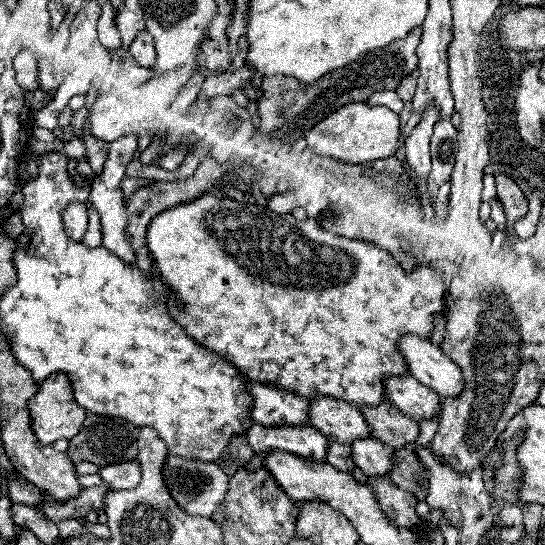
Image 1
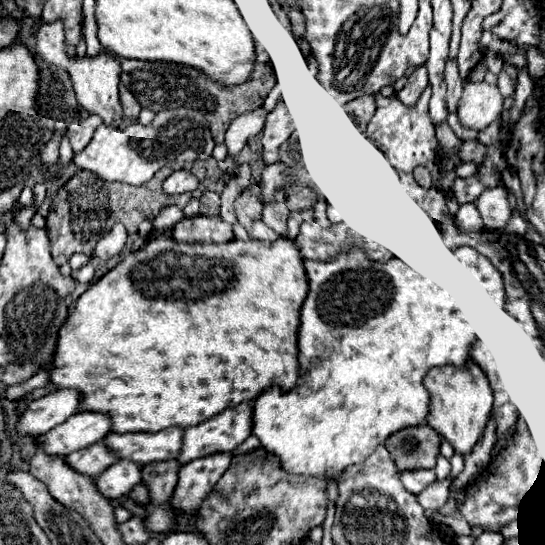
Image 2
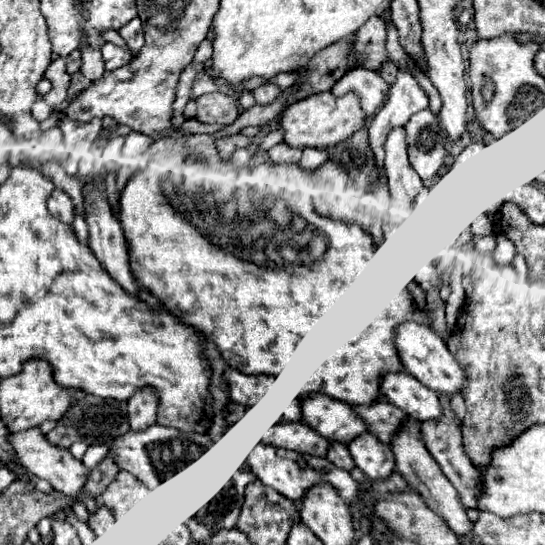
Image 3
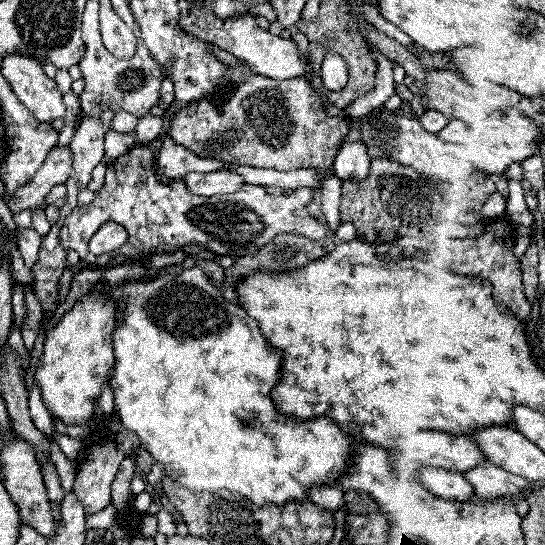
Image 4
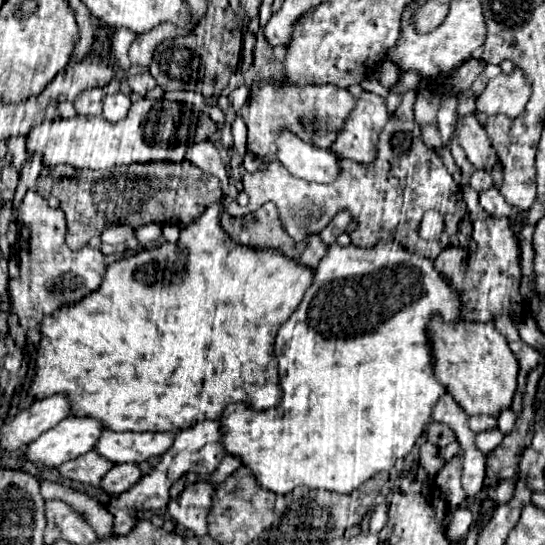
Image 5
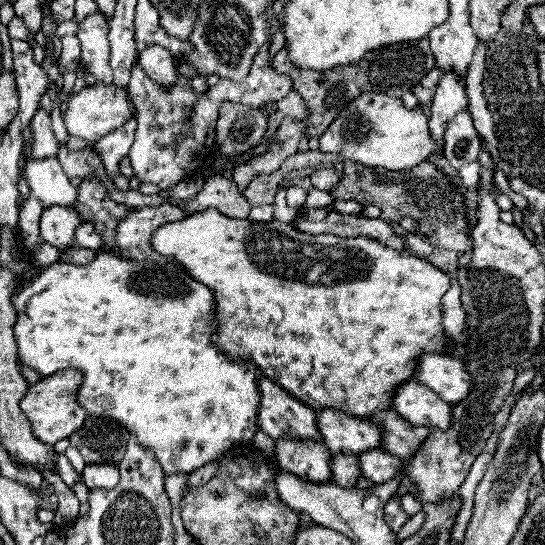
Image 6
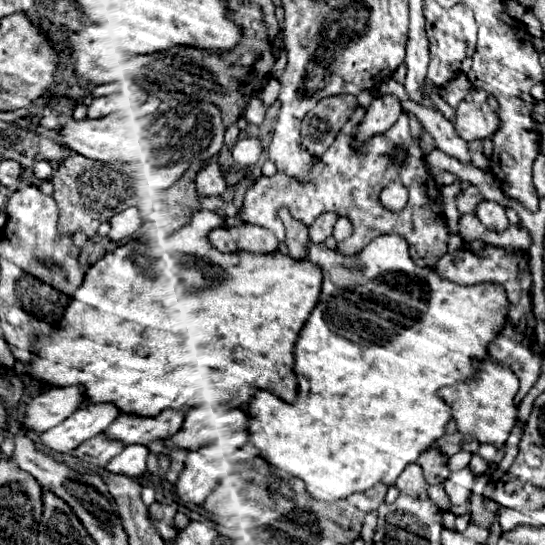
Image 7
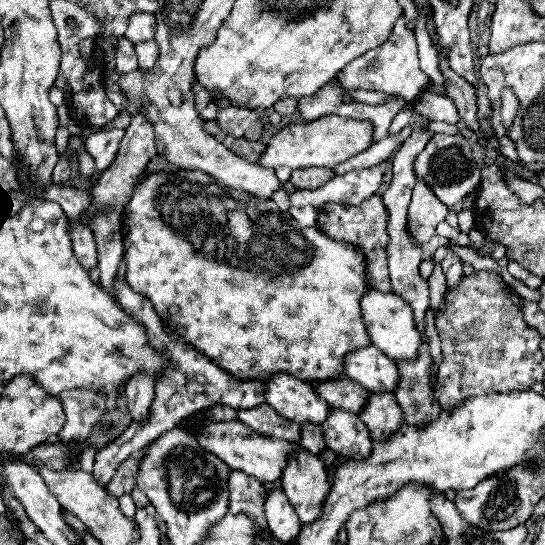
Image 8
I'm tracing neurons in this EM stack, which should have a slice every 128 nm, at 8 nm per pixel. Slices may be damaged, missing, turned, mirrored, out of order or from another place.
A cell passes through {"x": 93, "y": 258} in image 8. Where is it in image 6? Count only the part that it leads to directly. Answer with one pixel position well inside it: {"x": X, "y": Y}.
{"x": 58, "y": 224}

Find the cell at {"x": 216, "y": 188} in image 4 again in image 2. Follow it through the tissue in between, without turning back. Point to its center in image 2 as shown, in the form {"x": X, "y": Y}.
{"x": 357, "y": 38}

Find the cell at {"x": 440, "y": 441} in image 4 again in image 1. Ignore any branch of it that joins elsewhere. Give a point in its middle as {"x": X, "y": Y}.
{"x": 343, "y": 423}

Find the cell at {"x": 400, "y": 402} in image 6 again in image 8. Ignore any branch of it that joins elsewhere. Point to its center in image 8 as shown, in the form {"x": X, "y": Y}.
{"x": 376, "y": 373}

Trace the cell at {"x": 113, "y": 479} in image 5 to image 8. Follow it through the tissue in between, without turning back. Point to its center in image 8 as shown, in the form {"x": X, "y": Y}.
{"x": 345, "y": 434}

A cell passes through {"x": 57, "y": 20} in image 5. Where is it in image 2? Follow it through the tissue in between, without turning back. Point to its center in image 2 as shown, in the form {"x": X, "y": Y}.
{"x": 0, "y": 94}

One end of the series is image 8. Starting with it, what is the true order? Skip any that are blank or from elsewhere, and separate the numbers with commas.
8, 3, 1, 6, 2, 7, 5, 4

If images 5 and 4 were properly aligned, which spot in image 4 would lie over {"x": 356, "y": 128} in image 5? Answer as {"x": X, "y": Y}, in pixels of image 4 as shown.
{"x": 177, "y": 144}

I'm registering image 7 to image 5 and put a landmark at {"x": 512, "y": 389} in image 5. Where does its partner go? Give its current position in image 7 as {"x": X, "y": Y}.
{"x": 506, "y": 407}

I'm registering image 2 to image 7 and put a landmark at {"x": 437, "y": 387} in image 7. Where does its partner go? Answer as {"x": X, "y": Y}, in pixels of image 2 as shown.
{"x": 410, "y": 374}

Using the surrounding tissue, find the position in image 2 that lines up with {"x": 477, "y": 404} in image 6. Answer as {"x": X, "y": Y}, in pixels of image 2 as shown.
{"x": 38, "y": 425}

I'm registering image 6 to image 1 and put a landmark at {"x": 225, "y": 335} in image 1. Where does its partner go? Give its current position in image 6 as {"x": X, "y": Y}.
{"x": 225, "y": 317}

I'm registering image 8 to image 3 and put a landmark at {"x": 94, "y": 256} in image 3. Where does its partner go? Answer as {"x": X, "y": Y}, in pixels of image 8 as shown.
{"x": 104, "y": 276}

